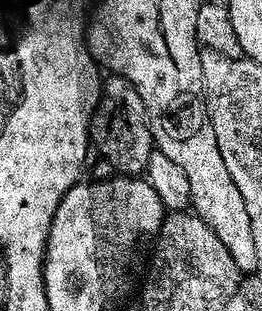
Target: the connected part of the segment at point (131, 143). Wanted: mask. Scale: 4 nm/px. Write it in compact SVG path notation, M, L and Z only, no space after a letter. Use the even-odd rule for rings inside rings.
M109 75L104 78L101 86L101 100L97 102L97 110L89 123L89 139L95 153L98 153L109 165L114 165L121 175L144 174L151 155L155 152L153 133L149 129L149 116L143 107L143 99L139 99L139 91L125 77Z

